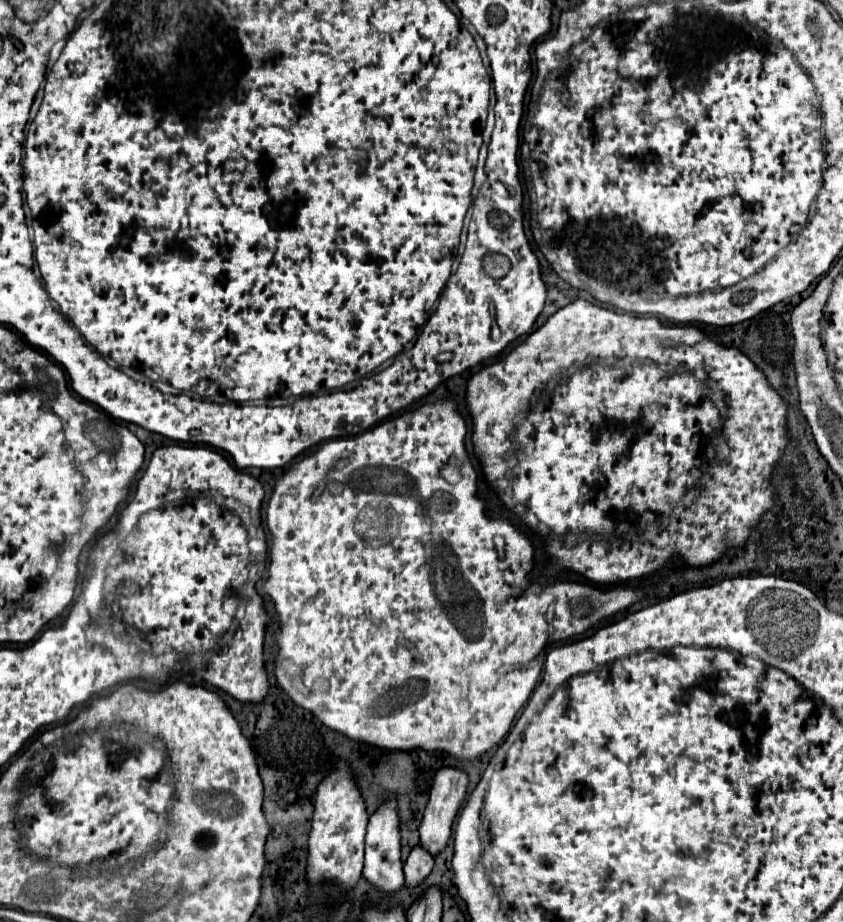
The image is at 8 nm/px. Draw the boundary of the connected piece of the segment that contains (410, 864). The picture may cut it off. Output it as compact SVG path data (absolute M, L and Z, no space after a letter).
M422 845L412 847L412 851L404 863L406 885L414 887L414 885L422 883L424 877L428 877L428 873L432 871L432 867L434 867L434 857Z

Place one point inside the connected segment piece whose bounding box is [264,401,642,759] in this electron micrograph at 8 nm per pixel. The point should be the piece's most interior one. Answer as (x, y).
(402, 554)

